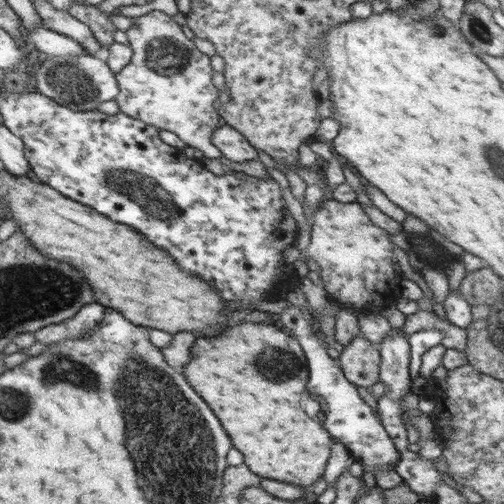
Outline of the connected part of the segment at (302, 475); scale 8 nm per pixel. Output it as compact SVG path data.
M242 321L216 338L199 336L190 346L190 364L183 370L186 380L218 416L232 446L244 454L244 464L251 472L262 479L280 480L302 488L312 486L325 474L333 437L318 422L308 418L300 406L308 382L308 361L298 340L283 332L276 322Z

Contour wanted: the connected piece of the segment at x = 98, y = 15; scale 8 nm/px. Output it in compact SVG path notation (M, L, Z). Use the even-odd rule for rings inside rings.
M75 1L67 11L76 20L89 26L92 34L94 34L94 38L102 44L102 47L114 44L114 33L117 29L115 25L112 25L111 13L105 13L102 9L98 9L98 5Z

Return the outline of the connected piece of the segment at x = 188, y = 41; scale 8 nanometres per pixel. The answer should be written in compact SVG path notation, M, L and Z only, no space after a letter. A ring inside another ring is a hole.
M152 10L148 16L133 18L133 25L126 30L126 34L133 56L122 71L115 73L119 93L114 100L118 103L120 111L159 130L174 132L187 146L201 150L206 158L220 158L220 149L212 142L212 134L222 125L222 120L218 111L214 109L214 101L220 94L212 83L211 57L198 51L184 26L160 11Z

